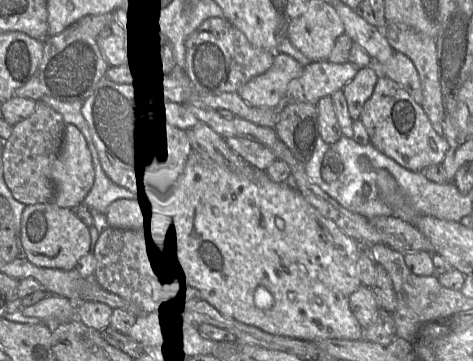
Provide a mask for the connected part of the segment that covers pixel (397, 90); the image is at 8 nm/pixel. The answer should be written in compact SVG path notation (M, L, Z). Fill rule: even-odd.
M386 76L378 77L359 120L369 134L369 143L411 171L421 171L428 165L441 164L449 148L445 137L434 130L423 107L406 90Z

